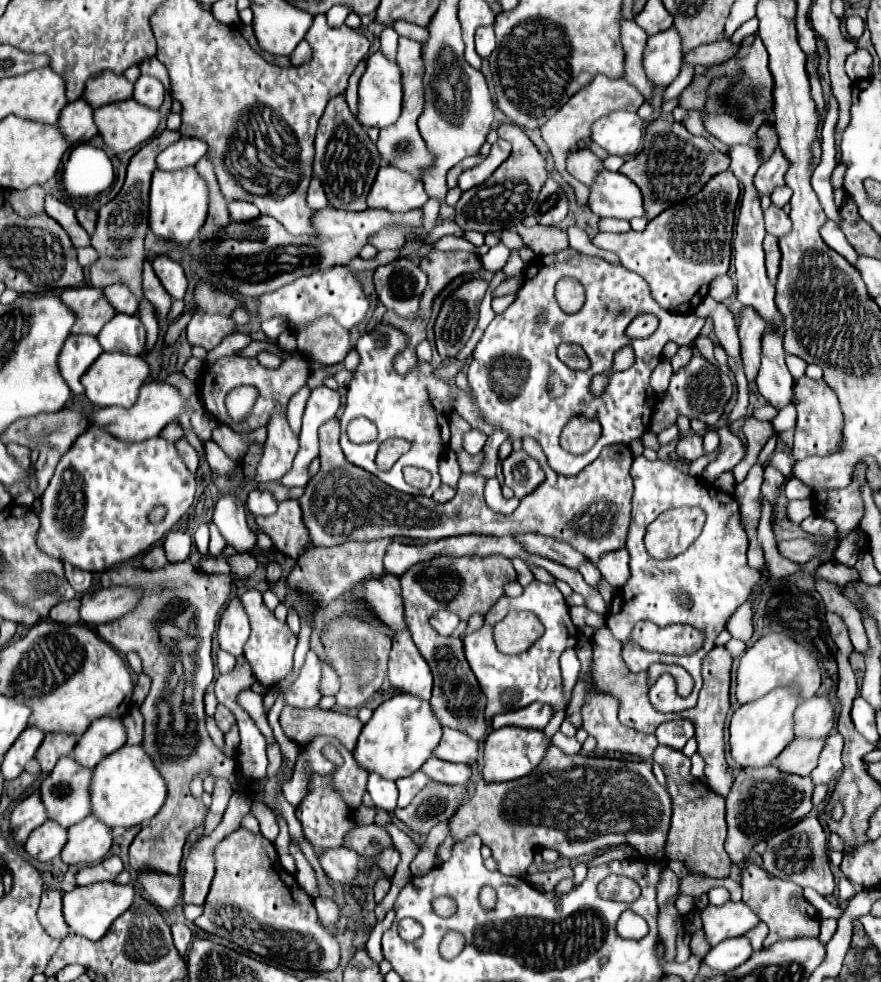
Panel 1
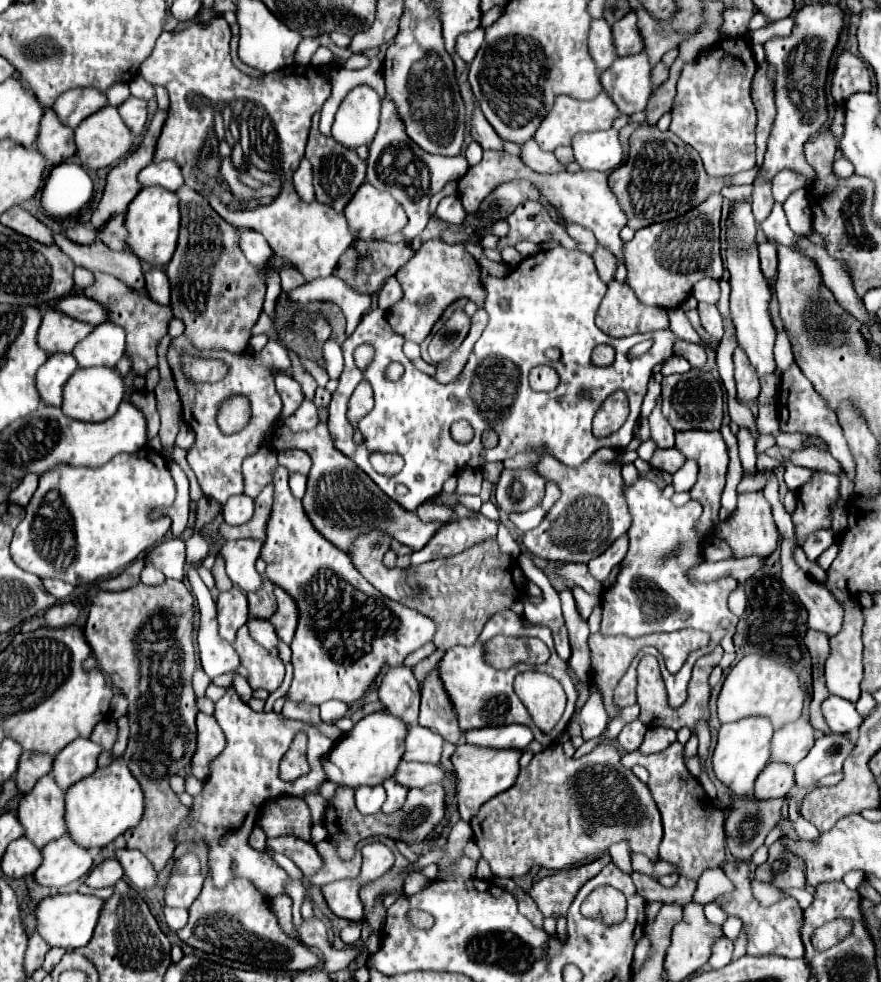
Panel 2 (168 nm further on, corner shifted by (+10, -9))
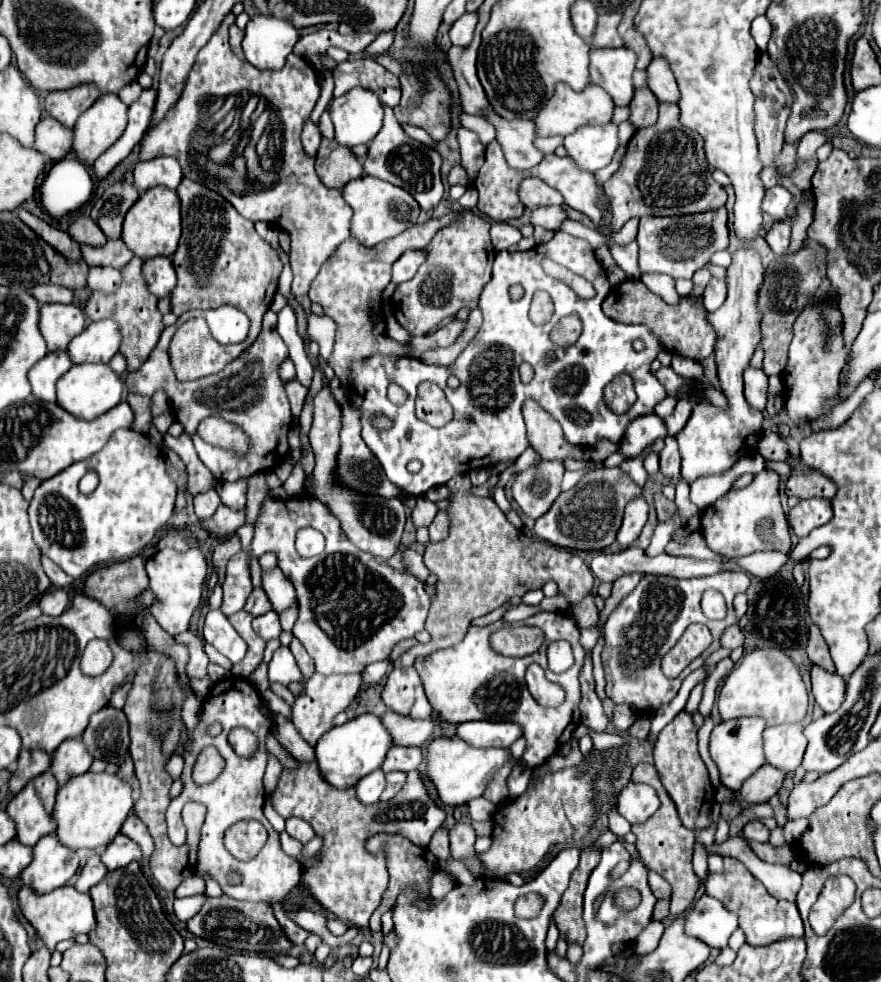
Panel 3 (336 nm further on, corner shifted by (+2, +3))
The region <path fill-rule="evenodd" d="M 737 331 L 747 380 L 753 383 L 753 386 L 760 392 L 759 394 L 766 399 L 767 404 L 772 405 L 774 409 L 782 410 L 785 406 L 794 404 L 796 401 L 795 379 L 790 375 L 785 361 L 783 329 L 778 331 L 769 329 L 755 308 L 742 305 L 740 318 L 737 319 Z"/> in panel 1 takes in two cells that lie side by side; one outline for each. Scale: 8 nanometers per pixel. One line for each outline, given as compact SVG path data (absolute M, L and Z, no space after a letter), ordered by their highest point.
M742 305L740 318L737 319L737 331L745 374L750 383L754 383L761 366L762 338L767 329L767 323L755 308Z
M767 329L762 338L761 366L753 386L766 399L767 404L782 410L794 404L795 379L790 375L783 348L783 329Z

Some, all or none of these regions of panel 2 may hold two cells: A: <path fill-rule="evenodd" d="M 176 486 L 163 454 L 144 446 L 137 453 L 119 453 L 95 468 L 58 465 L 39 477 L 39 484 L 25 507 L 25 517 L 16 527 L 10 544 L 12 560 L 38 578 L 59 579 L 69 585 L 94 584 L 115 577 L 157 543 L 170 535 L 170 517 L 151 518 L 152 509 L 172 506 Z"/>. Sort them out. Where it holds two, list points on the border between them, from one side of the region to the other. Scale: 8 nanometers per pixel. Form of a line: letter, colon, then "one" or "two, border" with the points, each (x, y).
A: one

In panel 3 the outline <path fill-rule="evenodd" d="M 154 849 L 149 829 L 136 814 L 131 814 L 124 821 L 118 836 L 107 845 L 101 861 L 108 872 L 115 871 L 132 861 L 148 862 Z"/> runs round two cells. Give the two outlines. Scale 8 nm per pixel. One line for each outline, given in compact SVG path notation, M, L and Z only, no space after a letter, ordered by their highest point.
M131 814L127 817L122 828L120 828L120 834L130 838L139 846L142 862L149 861L155 849L154 841L150 836L149 829L146 828L146 825L136 814Z
M118 833L112 843L107 845L104 854L101 855L101 861L108 872L115 871L124 868L132 861L141 861L141 852L134 841Z

